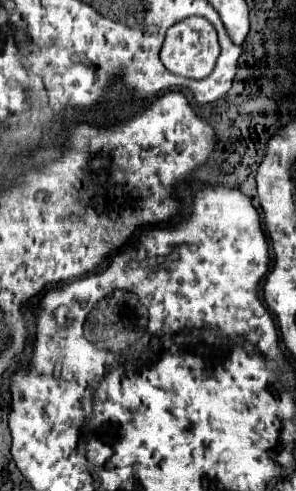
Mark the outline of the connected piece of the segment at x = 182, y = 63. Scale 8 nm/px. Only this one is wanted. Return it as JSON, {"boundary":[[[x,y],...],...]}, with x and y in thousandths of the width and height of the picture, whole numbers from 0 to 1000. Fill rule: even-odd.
{"boundary":[[[642,35],[574,55],[554,79],[554,96],[541,104],[541,120],[574,149],[608,157],[642,157],[642,161],[682,161],[709,153],[736,112],[743,112],[743,92],[736,92],[730,59],[689,35]]]}

